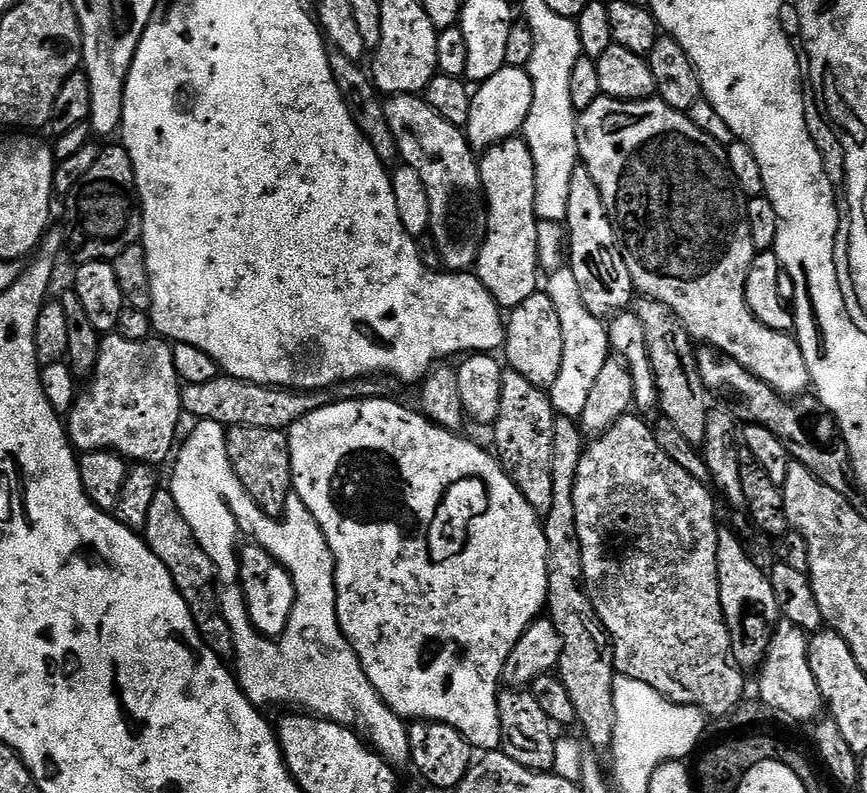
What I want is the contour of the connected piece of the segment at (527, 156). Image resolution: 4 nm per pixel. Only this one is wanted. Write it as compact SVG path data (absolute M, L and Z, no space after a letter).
M513 138L494 145L479 157L480 177L488 205L488 237L480 248L474 275L490 290L501 309L522 306L541 287L536 214L536 170L528 144Z

